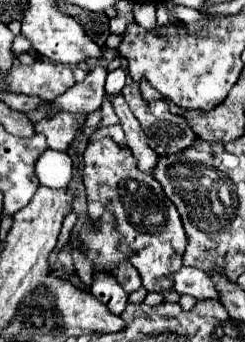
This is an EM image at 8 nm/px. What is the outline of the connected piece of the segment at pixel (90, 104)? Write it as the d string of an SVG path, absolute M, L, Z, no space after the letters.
M97 65L93 71L87 73L85 81L73 85L63 97L55 99L55 105L61 111L67 113L93 113L101 107L101 101L105 99L105 77L107 69L103 65Z

